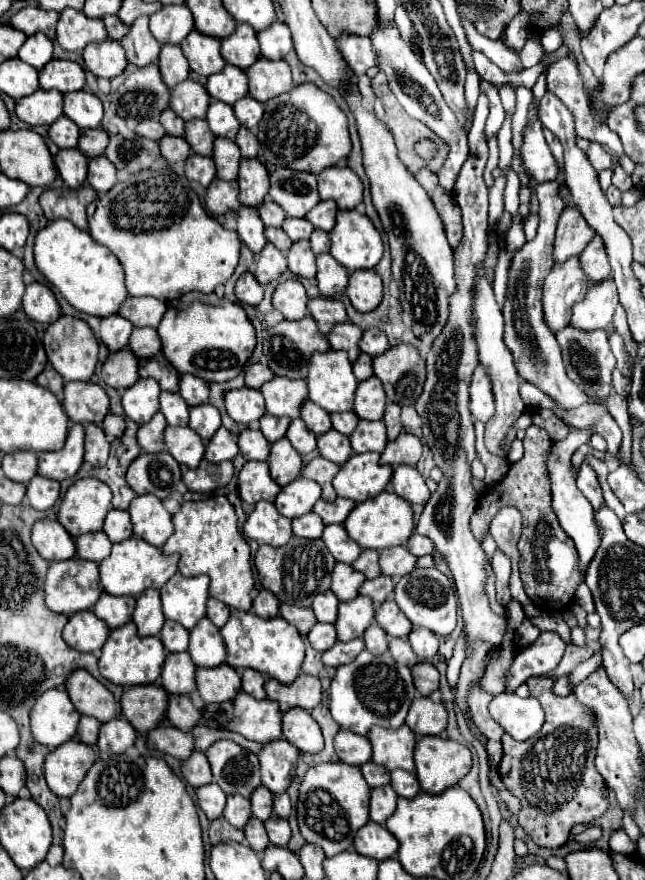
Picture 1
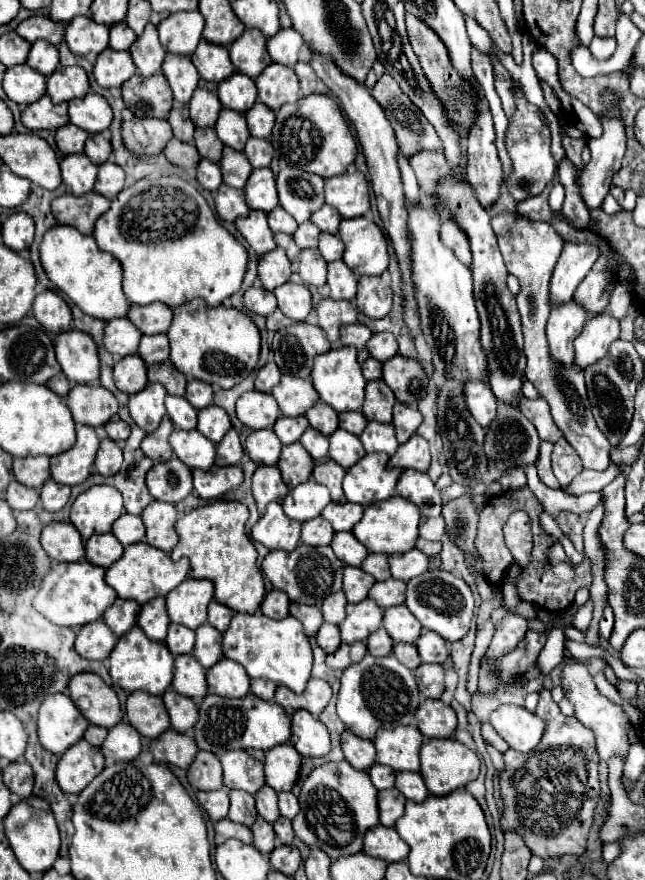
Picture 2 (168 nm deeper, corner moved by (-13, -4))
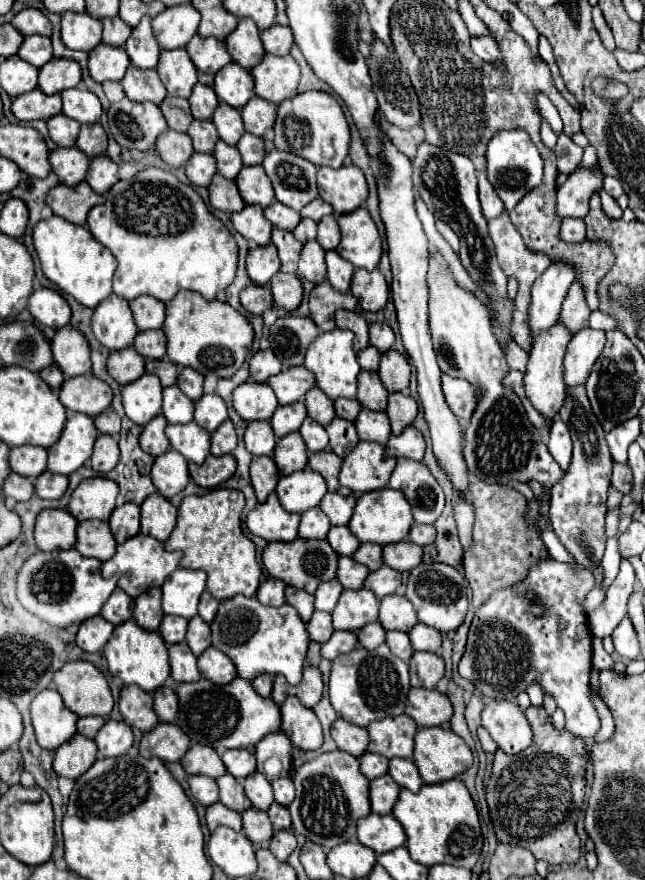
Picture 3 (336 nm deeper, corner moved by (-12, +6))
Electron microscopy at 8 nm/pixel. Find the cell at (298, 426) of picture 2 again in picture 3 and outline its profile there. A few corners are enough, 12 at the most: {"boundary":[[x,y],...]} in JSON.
{"boundary":[[304,401],[278,405],[272,429],[278,437],[298,431],[306,419]]}

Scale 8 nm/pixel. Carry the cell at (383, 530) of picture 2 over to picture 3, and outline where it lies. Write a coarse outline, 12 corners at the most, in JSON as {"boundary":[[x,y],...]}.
{"boundary":[[386,487],[358,497],[348,527],[362,543],[404,541],[410,503]]}

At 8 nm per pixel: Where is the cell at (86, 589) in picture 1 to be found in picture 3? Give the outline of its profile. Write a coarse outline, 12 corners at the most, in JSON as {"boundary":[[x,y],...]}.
{"boundary":[[38,551],[18,599],[54,627],[100,613],[116,579],[100,561]]}

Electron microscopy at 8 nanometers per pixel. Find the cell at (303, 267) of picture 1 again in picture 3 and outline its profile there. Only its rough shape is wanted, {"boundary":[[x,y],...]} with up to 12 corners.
{"boundary":[[306,241],[298,273],[312,281],[326,279],[324,249]]}

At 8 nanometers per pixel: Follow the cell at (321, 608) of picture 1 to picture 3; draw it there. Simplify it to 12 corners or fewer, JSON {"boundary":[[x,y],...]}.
{"boundary":[[338,579],[314,593],[318,611],[334,611],[342,591]]}

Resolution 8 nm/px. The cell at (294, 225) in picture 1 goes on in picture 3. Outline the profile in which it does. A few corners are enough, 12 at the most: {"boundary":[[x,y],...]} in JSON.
{"boundary":[[300,219],[292,233],[306,243],[316,239],[316,223]]}

